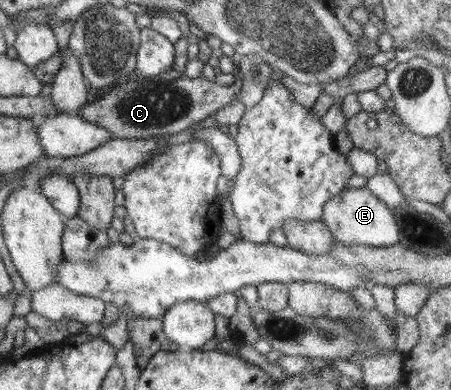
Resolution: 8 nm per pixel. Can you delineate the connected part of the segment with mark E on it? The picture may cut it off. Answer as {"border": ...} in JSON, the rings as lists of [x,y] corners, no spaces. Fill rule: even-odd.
{"border":[[[367,187],[345,189],[336,197],[327,200],[323,207],[323,223],[329,227],[335,239],[345,245],[387,248],[399,244],[400,230],[393,212]]]}

